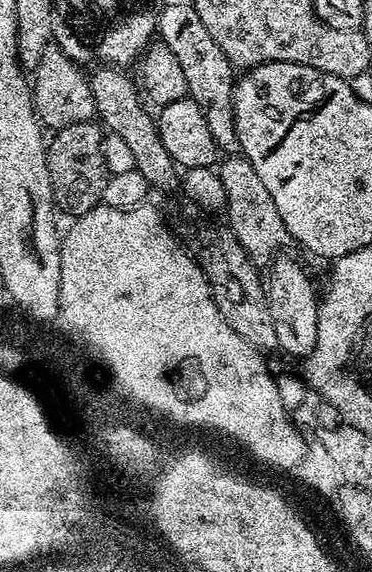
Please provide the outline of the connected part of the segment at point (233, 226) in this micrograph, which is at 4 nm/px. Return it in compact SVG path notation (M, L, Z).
M240 154L226 155L220 161L219 171L223 190L227 194L223 213L224 219L229 219L226 220L227 227L233 231L239 246L250 259L254 262L272 261L278 253L288 249L285 247L291 244L291 237L287 226L283 226L283 218L279 218L279 209L275 207L275 201L271 199L267 186L263 186L259 174L255 174L255 166L251 166L249 159Z

